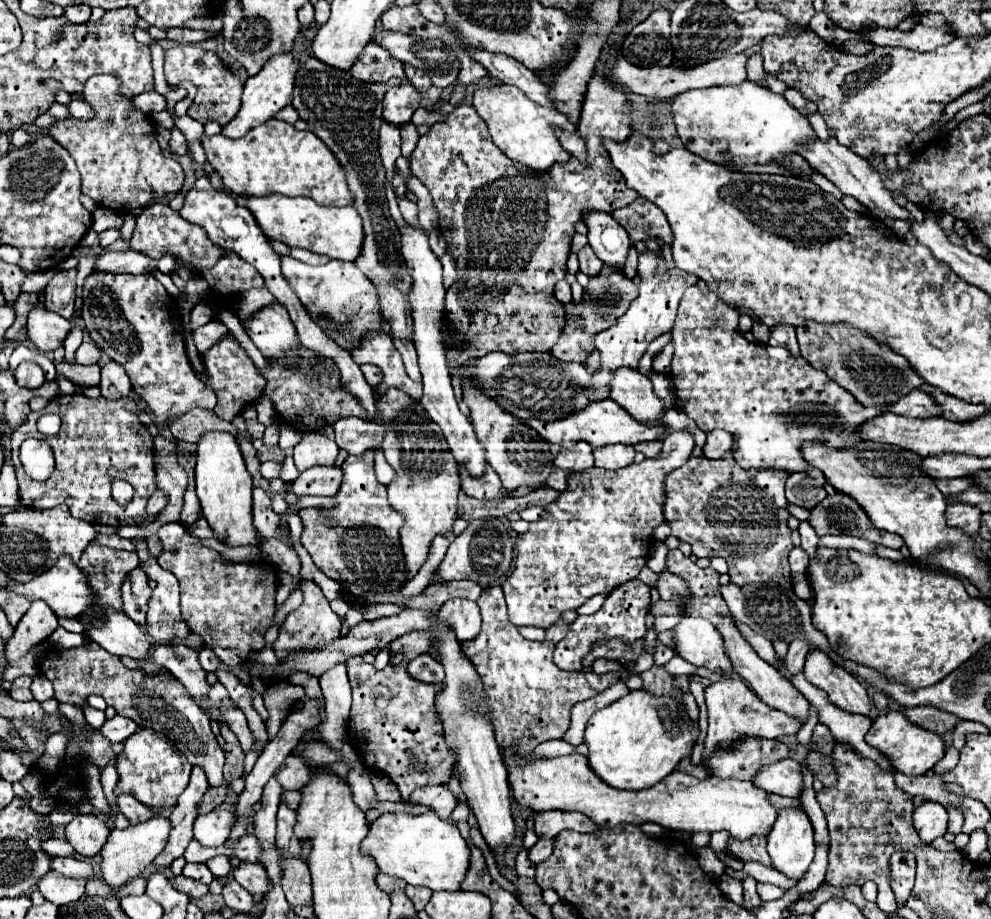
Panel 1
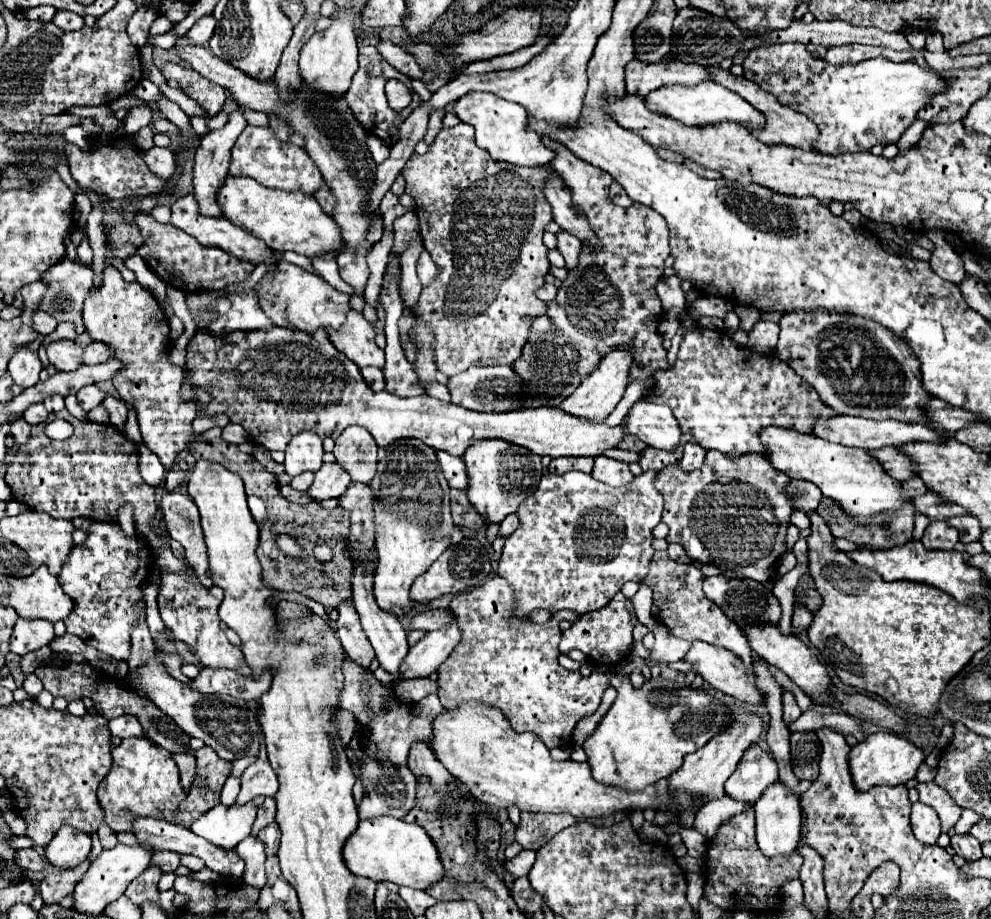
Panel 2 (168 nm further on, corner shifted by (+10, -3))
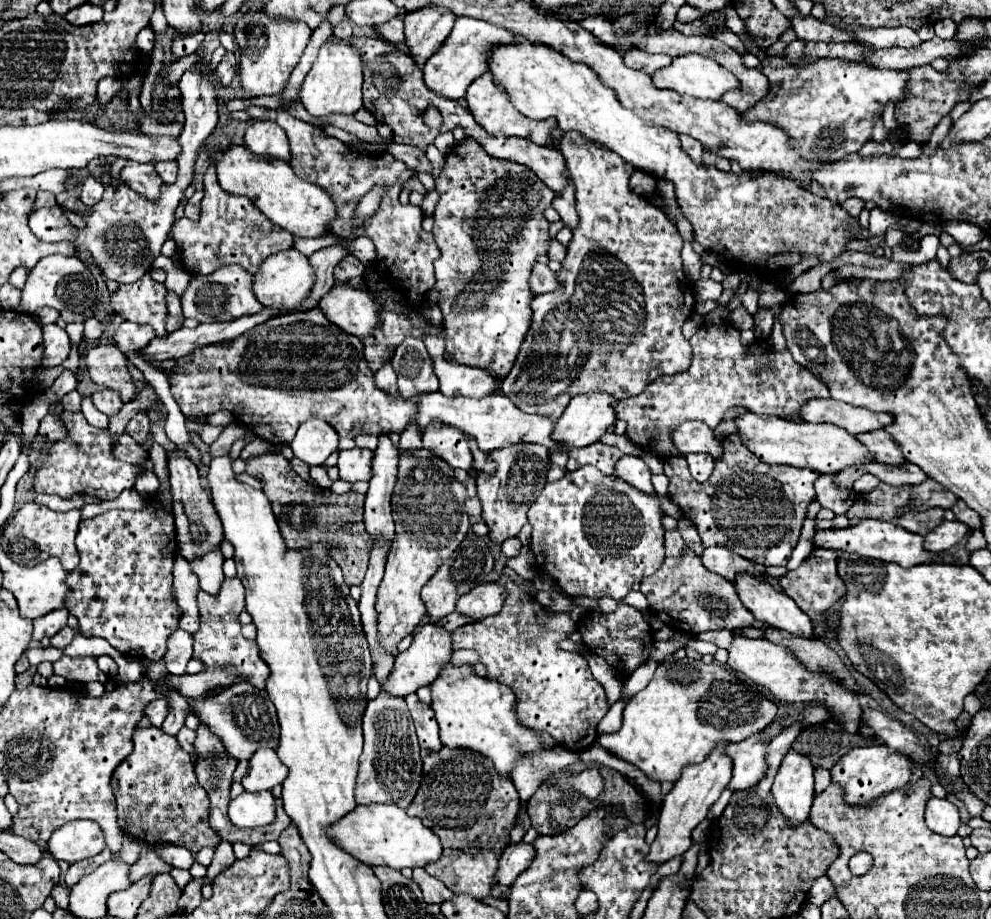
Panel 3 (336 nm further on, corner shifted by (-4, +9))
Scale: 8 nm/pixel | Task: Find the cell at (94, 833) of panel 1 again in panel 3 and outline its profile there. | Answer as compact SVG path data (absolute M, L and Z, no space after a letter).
M88 819L62 825L62 829L56 829L48 841L48 851L52 853L52 857L66 863L90 859L104 849L106 841L102 837L100 825Z

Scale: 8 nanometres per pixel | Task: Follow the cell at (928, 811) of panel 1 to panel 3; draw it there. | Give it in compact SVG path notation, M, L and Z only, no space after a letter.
M932 797L926 807L926 825L930 827L930 831L938 835L946 835L946 837L956 835L960 827L958 807L948 799Z

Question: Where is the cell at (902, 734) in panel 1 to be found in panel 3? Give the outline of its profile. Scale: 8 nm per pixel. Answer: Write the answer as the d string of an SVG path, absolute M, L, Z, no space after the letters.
M870 745L870 747L854 747L850 753L844 753L840 761L830 769L832 783L840 785L844 791L844 801L848 805L872 805L880 795L892 793L894 789L902 789L910 777L910 761L900 753L888 753L886 745Z

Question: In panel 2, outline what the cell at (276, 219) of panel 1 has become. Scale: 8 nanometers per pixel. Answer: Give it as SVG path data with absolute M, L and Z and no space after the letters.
M228 177L218 191L218 205L224 217L260 237L272 251L294 251L312 259L328 255L342 245L340 225L320 209L320 203L314 197L304 193L268 189L248 177Z

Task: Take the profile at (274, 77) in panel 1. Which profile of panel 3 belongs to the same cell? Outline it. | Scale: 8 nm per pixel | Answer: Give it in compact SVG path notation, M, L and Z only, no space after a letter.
M208 169L204 175L204 207L200 221L192 225L192 221L184 219L176 221L172 227L172 237L182 247L182 265L190 275L208 275L224 265L242 265L248 273L256 273L258 265L274 253L286 251L292 247L294 237L278 229L262 211L254 207L252 201L244 201L244 197L222 193L222 187L218 185L216 171Z

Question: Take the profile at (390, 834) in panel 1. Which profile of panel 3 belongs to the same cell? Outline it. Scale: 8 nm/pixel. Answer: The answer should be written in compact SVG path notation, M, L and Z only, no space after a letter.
M358 805L358 809L352 809L346 817L342 817L342 821L336 821L328 833L340 849L346 849L346 853L350 853L354 859L372 867L388 865L392 869L416 869L436 861L442 855L438 837L428 827L424 827L420 819L408 817L406 811L396 805Z

